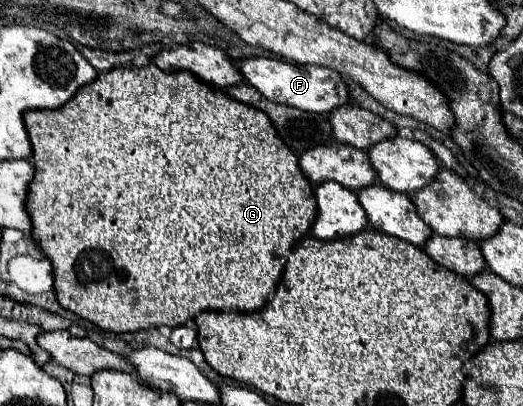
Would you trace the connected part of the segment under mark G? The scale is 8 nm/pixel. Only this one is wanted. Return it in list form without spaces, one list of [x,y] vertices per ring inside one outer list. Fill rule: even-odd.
[[[157,65],[115,67],[79,89],[77,95],[57,111],[27,111],[25,127],[33,143],[35,165],[35,179],[27,197],[27,211],[33,221],[31,235],[53,263],[59,303],[105,331],[125,333],[161,325],[181,327],[203,311],[233,309],[253,313],[265,309],[285,269],[285,261],[279,257],[279,245],[297,245],[311,231],[313,219],[317,219],[313,187],[299,167],[299,157],[277,135],[271,119],[259,109],[229,97],[227,91],[205,85],[205,81],[193,73],[165,73]]]

